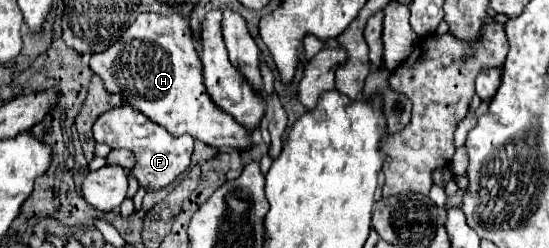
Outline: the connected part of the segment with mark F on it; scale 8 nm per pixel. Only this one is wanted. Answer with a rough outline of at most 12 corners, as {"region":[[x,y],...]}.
{"region":[[128,104],[94,140],[132,150],[130,174],[158,190],[188,168],[192,136],[172,136]]}

